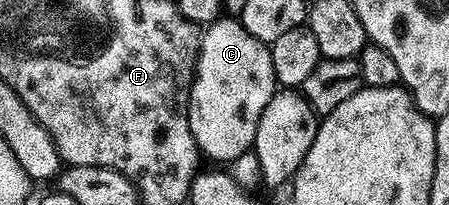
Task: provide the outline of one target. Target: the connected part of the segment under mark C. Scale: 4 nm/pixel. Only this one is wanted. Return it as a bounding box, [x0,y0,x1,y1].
[187,18,276,161]

